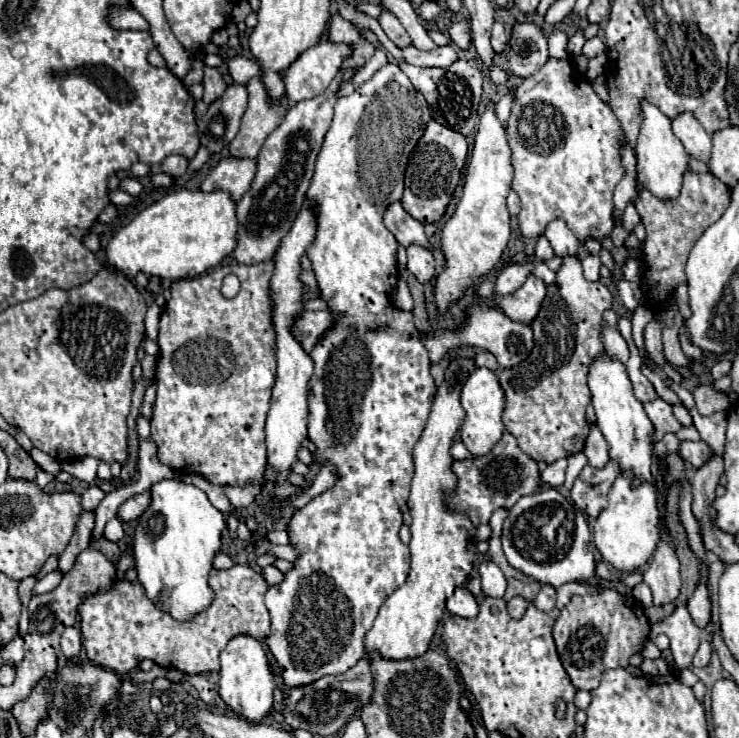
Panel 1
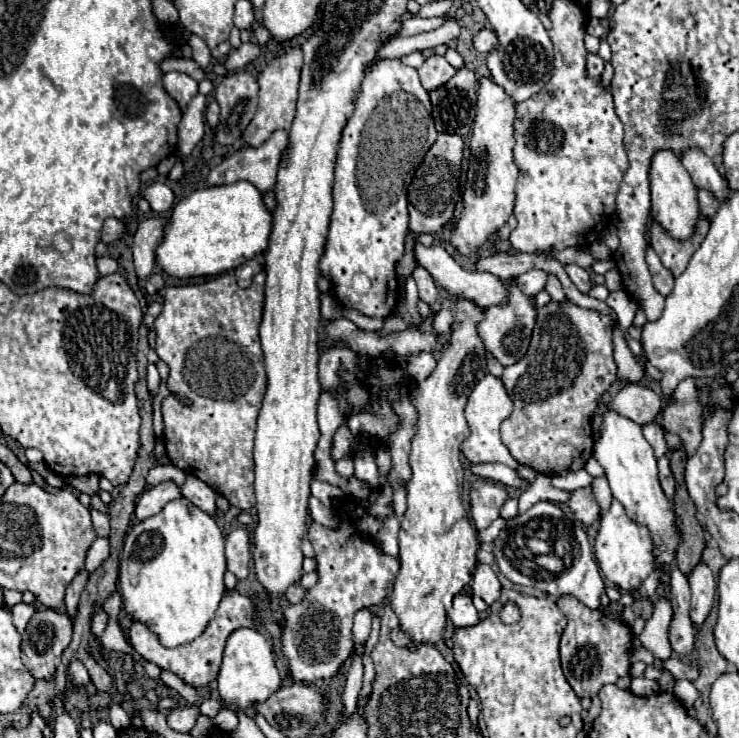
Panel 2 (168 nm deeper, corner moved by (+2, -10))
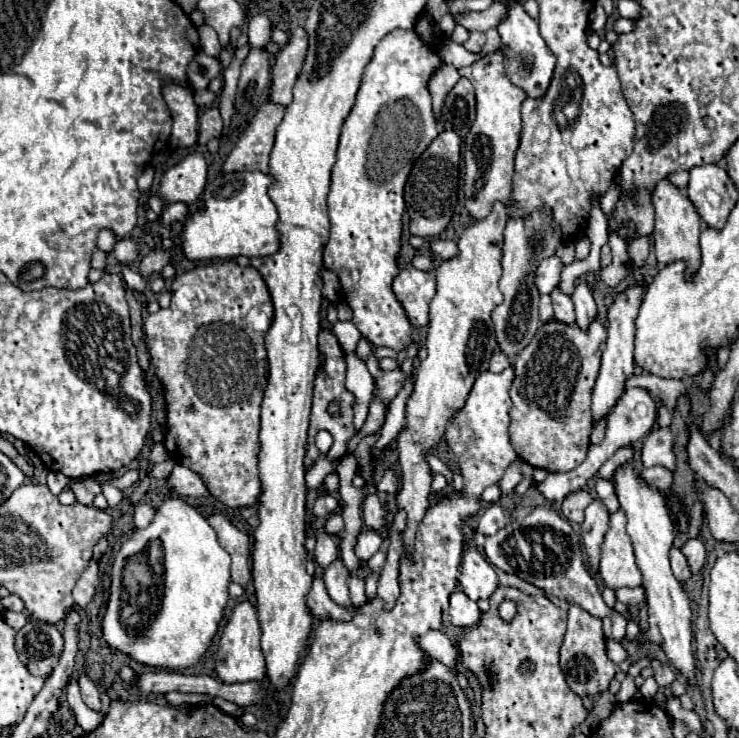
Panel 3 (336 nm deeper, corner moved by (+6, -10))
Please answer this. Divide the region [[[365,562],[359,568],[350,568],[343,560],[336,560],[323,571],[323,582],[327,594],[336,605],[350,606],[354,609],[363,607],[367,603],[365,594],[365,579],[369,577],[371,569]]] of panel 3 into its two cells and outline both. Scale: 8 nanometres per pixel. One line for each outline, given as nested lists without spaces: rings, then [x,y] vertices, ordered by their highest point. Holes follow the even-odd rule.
[[[336,560],[323,571],[322,579],[327,594],[336,605],[343,607],[351,605],[348,580],[350,577],[367,579],[371,573],[371,569],[367,566],[365,562],[361,562],[359,568],[350,568],[343,563],[343,560]]]
[[[350,577],[348,580],[350,602],[354,609],[363,607],[367,603],[365,594],[365,581],[359,577]]]

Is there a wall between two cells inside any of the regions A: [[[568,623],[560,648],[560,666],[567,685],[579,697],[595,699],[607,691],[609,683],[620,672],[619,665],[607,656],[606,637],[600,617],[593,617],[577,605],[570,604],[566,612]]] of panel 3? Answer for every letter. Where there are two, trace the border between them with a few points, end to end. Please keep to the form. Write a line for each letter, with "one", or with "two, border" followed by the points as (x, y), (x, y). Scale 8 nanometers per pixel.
A: one

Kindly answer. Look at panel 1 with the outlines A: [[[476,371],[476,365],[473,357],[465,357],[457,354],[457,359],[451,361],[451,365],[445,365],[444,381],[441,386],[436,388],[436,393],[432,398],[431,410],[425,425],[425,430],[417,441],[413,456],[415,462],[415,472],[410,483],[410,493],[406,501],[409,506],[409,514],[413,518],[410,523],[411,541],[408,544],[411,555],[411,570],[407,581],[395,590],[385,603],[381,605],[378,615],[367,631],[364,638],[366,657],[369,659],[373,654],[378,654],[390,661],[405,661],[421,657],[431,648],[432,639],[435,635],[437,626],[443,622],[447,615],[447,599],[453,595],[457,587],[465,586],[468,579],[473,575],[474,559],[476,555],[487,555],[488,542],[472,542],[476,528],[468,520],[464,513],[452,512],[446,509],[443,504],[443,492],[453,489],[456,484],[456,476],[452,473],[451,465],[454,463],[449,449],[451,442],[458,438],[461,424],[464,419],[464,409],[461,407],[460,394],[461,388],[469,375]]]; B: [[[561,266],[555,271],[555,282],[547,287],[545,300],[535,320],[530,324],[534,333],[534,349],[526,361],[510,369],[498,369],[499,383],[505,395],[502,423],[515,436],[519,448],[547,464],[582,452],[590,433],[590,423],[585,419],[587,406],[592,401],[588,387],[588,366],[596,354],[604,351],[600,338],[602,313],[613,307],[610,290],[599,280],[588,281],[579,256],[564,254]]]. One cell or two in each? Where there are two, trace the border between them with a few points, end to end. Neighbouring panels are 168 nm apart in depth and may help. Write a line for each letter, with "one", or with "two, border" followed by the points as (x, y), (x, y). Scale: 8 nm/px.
A: one
B: one

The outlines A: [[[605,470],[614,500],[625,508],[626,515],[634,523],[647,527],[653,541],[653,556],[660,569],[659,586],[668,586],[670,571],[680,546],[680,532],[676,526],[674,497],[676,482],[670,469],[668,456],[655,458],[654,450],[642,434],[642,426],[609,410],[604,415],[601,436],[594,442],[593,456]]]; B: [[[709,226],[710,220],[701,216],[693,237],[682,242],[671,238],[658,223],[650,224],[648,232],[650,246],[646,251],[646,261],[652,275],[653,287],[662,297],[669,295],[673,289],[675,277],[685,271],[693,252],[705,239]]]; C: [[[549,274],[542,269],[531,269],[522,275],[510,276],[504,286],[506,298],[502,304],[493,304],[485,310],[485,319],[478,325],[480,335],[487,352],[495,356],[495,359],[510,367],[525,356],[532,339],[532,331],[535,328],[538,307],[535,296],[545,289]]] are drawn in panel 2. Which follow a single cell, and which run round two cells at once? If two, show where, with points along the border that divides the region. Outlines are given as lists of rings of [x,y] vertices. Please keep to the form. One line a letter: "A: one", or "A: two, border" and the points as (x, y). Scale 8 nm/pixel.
A: two, border (658, 458), (656, 462), (660, 486), (671, 499)
B: two, border (649, 246), (660, 261), (674, 277)
C: two, border (516, 276), (518, 285), (527, 294), (534, 296)

